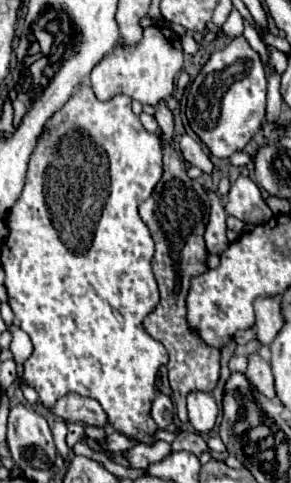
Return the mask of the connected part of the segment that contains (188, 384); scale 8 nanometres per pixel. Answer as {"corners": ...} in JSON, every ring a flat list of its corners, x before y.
{"corners":[[170,142,164,146,164,176,156,184,152,196,140,206,140,216,144,224,150,228,152,238,156,242,156,252,152,258,152,270,160,290,160,304,148,318,144,326,148,334,164,344,170,354,168,362,168,380,172,388,172,398,178,410,178,418,182,422,186,416,186,394,194,390,212,392,220,378,220,350,204,344,196,332,190,330,186,320,186,296,190,288,192,276,204,274,206,266,206,246,204,246,204,228,208,222,210,204,206,190,198,180,188,178,184,168,184,158,180,150]]}

